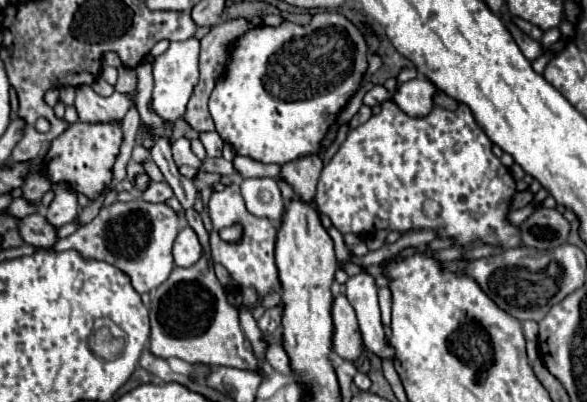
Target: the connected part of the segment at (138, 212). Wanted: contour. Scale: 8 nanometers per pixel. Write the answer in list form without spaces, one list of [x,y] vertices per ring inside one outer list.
[[[143,199],[133,201],[115,201],[99,211],[99,215],[79,227],[73,235],[59,239],[51,247],[53,251],[75,249],[83,257],[99,259],[109,265],[115,265],[131,277],[133,287],[139,293],[147,293],[159,287],[175,267],[171,245],[179,233],[179,217],[167,203],[149,203]]]

